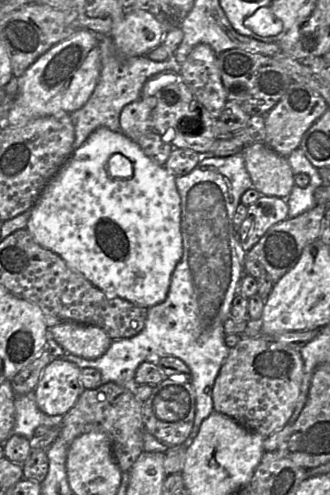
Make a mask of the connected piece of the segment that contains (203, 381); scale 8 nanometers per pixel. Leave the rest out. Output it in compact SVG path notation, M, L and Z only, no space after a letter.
M239 152L238 154L227 156L227 157L214 157L214 156L202 156L202 159L198 163L198 165L187 175L176 177L175 184L177 187L177 190L179 192L180 198L181 198L181 234L182 234L182 247L183 247L183 254L176 265L172 275L171 275L171 281L169 285L169 290L167 293L166 299L153 307L148 308L147 311L147 318L145 322L144 328L135 336L130 338L121 338L117 340L113 340L111 342L110 347L108 350L100 357L95 359L86 359L82 358L73 354L67 353L51 336L50 330L47 333L47 346L46 348L50 352L53 358L60 358L63 357L66 354L66 360L71 361L75 363L80 369L86 368L86 367L92 367L96 368L101 373L101 380L102 383L107 382L114 382L120 386L123 386L130 391L132 391L135 394L135 389L137 386L137 383L135 382L134 375L137 367L144 361L152 360L154 358L160 358L163 356L174 356L179 359L181 359L191 370L191 384L195 390L195 403L196 403L196 411L195 411L195 419L192 431L188 437L188 439L185 442L185 445L189 445L192 443L192 441L197 436L200 426L204 419L206 419L211 413L214 412L213 407L213 387L215 380L220 372L221 366L226 360L226 358L229 356L229 353L231 351L231 348L229 348L225 344L225 333L224 333L224 322L230 317L230 309L232 305L232 301L236 295L236 287L238 285L239 288L239 282L241 281L241 278L244 275L243 270L243 263L241 263L237 257L236 249L235 249L235 231L234 231L234 225L233 225L233 218L234 214L236 212L237 206L241 203L241 196L242 194L247 191L248 189L253 187L251 178L249 173L246 170L245 167L245 160L243 157L242 152Z

